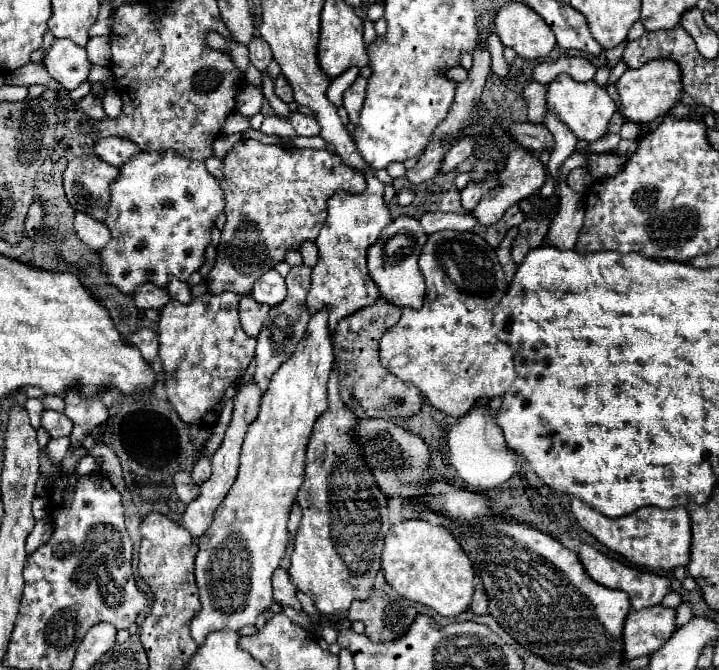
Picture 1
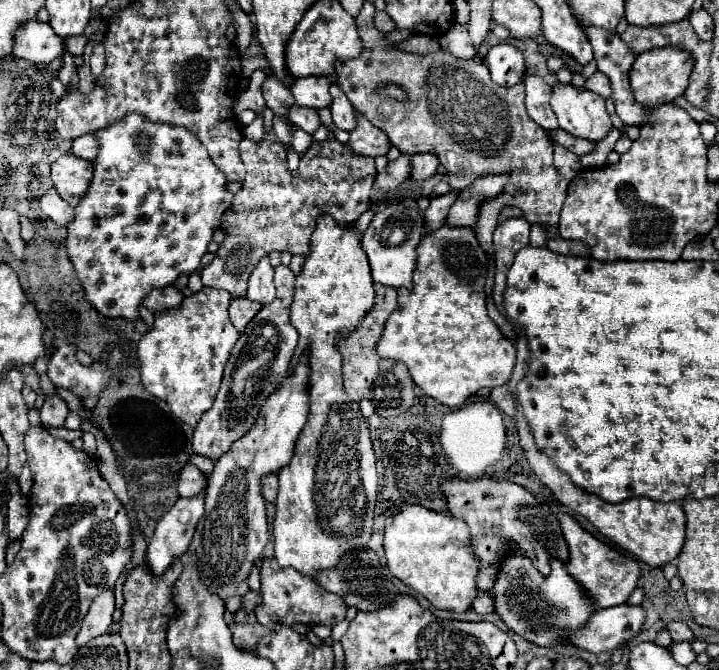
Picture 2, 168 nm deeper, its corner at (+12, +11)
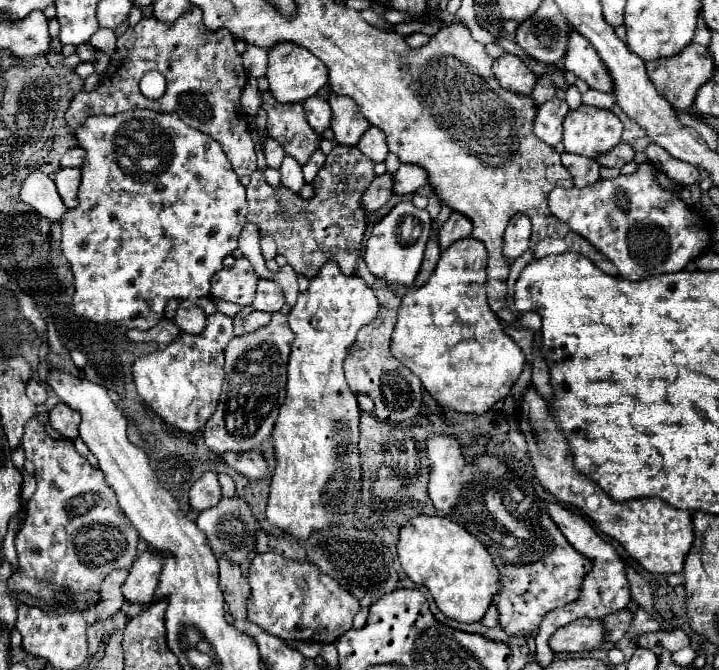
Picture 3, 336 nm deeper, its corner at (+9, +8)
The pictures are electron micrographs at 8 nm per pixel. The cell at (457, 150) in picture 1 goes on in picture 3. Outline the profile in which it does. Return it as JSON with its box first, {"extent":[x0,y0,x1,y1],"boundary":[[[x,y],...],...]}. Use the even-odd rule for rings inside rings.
{"extent":[393,163,427,195],"boundary":[[[403,163],[393,177],[397,177],[393,189],[395,189],[395,193],[399,193],[399,195],[415,193],[419,187],[427,185],[427,173],[423,173],[421,167],[407,165],[407,163]]]}

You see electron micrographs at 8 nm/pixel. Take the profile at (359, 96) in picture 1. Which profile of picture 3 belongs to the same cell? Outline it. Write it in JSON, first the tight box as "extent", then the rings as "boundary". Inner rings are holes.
{"extent":[329,95,369,145],"boundary":[[[331,95],[329,105],[333,109],[331,129],[335,133],[335,141],[341,145],[357,145],[361,135],[369,129],[369,121],[361,115],[359,107],[345,95]]]}

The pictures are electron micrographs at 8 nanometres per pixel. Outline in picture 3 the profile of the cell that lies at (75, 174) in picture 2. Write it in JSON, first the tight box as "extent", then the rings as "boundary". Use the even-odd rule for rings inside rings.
{"extent":[55,167,81,207],"boundary":[[[65,167],[59,169],[55,173],[55,185],[57,191],[63,199],[63,203],[67,207],[75,207],[77,205],[77,187],[79,187],[79,179],[81,179],[81,169],[73,169],[73,167]]]}

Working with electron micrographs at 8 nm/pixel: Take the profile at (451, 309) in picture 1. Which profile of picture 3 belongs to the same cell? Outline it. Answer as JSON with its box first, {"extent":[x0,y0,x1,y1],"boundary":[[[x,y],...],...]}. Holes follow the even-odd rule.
{"extent":[391,237,525,413],"boundary":[[[467,237],[443,249],[435,271],[423,287],[411,287],[399,307],[391,337],[391,353],[407,365],[443,407],[459,413],[485,413],[511,393],[525,355],[503,331],[485,295],[487,249]]]}

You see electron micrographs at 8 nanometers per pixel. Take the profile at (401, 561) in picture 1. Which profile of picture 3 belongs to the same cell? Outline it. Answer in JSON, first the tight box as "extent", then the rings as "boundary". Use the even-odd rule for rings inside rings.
{"extent":[397,515,499,623],"boundary":[[[417,515],[399,531],[397,555],[407,577],[425,585],[437,607],[463,623],[481,621],[491,597],[499,591],[499,573],[487,549],[459,523],[439,515]]]}

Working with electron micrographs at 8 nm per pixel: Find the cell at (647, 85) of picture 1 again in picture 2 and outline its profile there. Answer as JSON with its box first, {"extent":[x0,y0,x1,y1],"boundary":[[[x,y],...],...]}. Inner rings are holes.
{"extent":[630,46,694,108],"boundary":[[[676,46],[654,48],[654,50],[648,50],[640,56],[636,56],[636,64],[632,66],[632,72],[630,72],[630,86],[632,86],[636,100],[644,102],[648,106],[654,106],[654,108],[660,104],[670,104],[674,98],[678,98],[686,92],[692,64],[694,64],[692,54],[688,54]]]}

